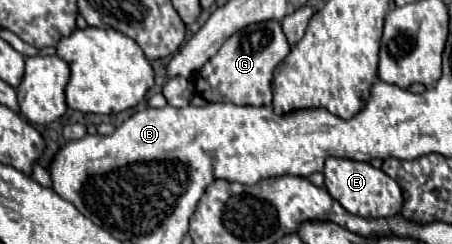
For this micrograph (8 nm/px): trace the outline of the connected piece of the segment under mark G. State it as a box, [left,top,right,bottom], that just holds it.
[195,20,291,106]

